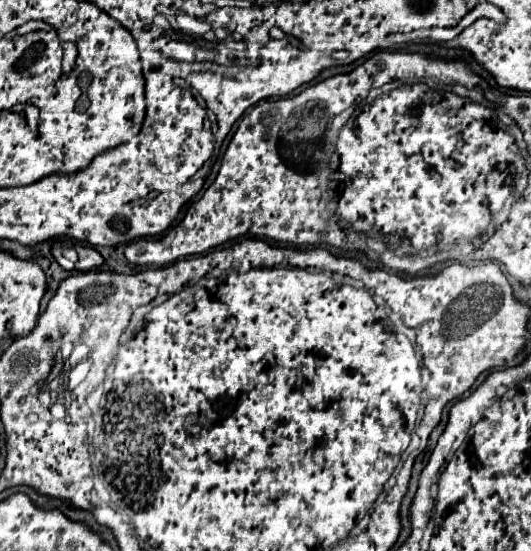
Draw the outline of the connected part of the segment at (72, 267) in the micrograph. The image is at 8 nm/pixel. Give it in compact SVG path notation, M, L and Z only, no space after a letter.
M73 243L73 247L75 247L75 251L77 251L77 255L79 255L77 263L65 259L65 257L61 255L61 247L51 245L51 255L57 259L57 263L59 263L63 269L67 269L67 271L93 271L95 267L101 267L101 265L103 265L103 257L101 257L93 247L89 247L89 245L79 245L79 243Z

